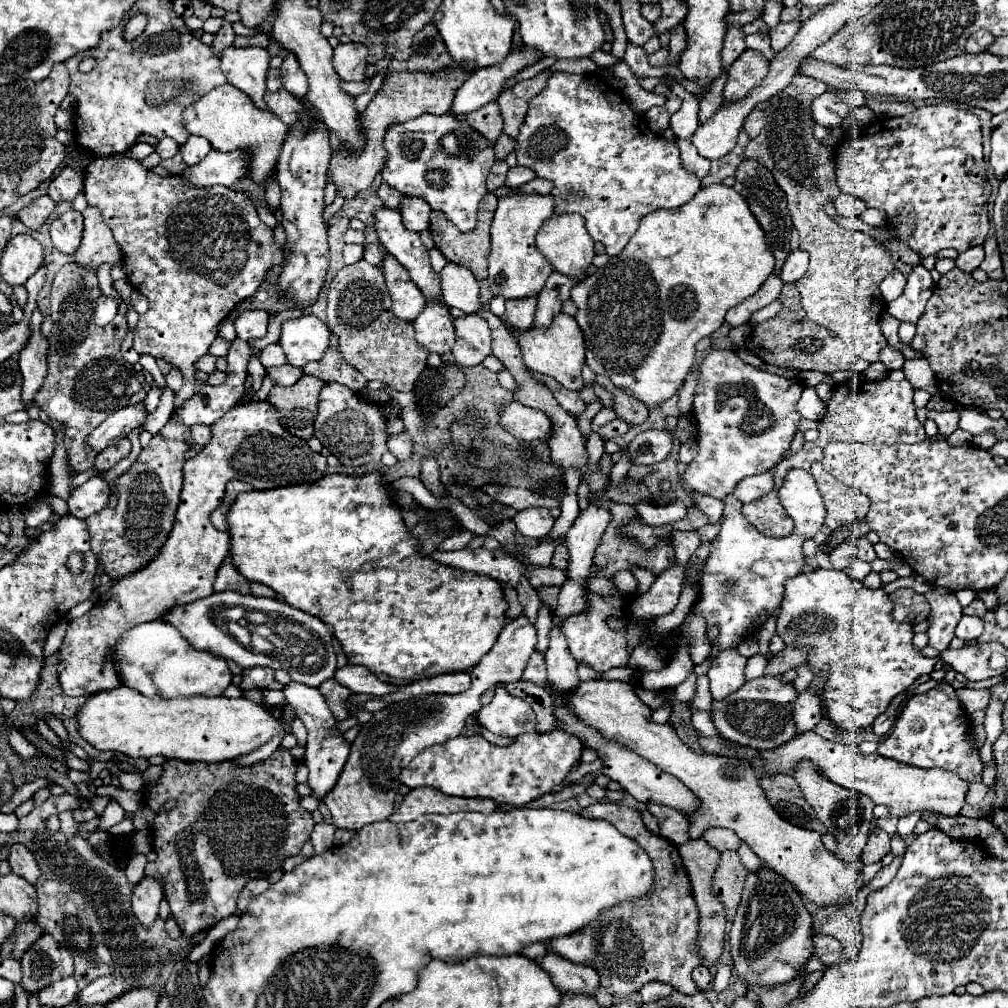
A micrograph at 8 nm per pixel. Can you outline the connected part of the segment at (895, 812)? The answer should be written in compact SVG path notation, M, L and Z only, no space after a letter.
M815 732L799 734L793 740L785 742L779 748L773 748L773 750L753 750L753 748L741 748L737 744L731 750L727 750L725 740L721 736L719 738L699 736L699 744L705 752L711 752L711 754L727 754L727 756L739 756L739 758L763 756L769 760L767 772L789 774L799 760L811 760L831 782L841 784L853 792L869 796L875 804L887 806L889 816L897 816L897 818L903 818L917 810L939 812L945 816L959 816L959 812L967 800L967 790L969 790L969 782L961 780L959 776L955 776L947 770L941 770L941 768L921 770L921 768L915 768L909 764L901 764L897 760L883 758L879 754L865 756L865 754L861 754L861 750L857 746L831 742L831 740L817 736Z

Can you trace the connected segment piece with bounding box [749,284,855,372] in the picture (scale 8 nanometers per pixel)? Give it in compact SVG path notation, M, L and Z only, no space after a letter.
M785 284L779 294L779 300L783 304L781 312L771 320L753 326L753 332L749 338L749 350L755 356L759 356L767 364L775 364L781 368L819 370L819 372L851 370L851 364L855 362L855 358L847 352L847 346L831 330L811 324L805 318L795 284Z

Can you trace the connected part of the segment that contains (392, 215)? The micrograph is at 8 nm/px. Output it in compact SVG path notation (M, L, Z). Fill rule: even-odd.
M379 208L379 210L375 212L375 220L377 220L377 222L375 222L375 230L377 230L377 234L379 234L381 244L385 246L385 250L387 250L391 256L395 256L395 258L409 270L411 280L419 286L419 290L423 292L423 296L425 296L427 300L437 300L439 304L445 304L445 302L441 300L441 278L439 278L437 272L433 272L433 268L431 268L431 264L429 264L429 254L427 254L425 246L421 244L419 234L417 234L417 232L409 232L409 230L403 226L401 214L399 214L397 210Z

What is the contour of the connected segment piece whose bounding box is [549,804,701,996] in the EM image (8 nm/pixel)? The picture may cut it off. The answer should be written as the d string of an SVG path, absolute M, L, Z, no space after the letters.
M593 804L583 808L581 814L609 820L621 834L633 838L649 854L655 868L653 894L641 902L627 902L603 910L597 920L585 926L585 930L573 936L553 938L549 948L567 960L595 968L601 976L601 986L611 996L635 994L643 984L653 980L671 984L681 994L699 992L691 980L693 968L701 964L701 956L697 956L699 910L677 846L661 836L651 834L643 824L641 814L633 808L617 804Z

